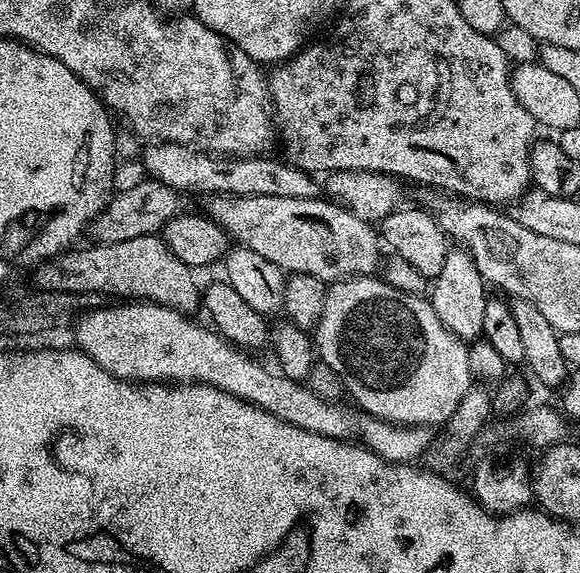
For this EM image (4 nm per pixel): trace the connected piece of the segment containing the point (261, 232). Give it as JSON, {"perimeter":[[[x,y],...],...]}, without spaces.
{"perimeter":[[[211,195],[206,198],[207,209],[205,208],[206,216],[211,218],[213,223],[217,223],[222,229],[227,232],[228,238],[236,246],[249,248],[250,251],[255,251],[264,259],[269,259],[270,263],[275,263],[279,269],[282,269],[284,274],[290,275],[293,273],[304,273],[305,275],[313,275],[314,278],[321,279],[324,283],[334,283],[339,280],[346,280],[349,277],[365,277],[376,272],[375,268],[379,265],[379,245],[381,249],[381,237],[377,232],[374,224],[362,221],[357,215],[351,214],[343,205],[334,203],[329,199],[320,198],[273,198],[272,195],[257,195],[256,197],[243,197],[232,195]]]}

